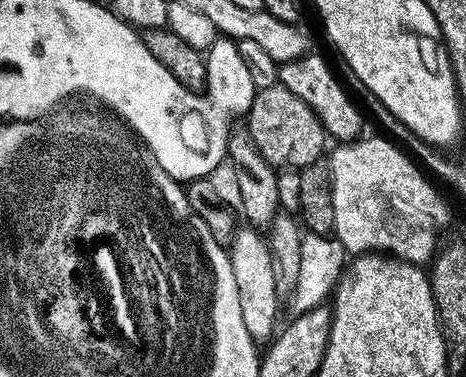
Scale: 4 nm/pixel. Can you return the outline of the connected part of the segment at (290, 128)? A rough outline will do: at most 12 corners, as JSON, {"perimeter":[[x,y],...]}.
{"perimeter":[[278,82],[256,91],[246,131],[273,166],[325,152],[315,111]]}

